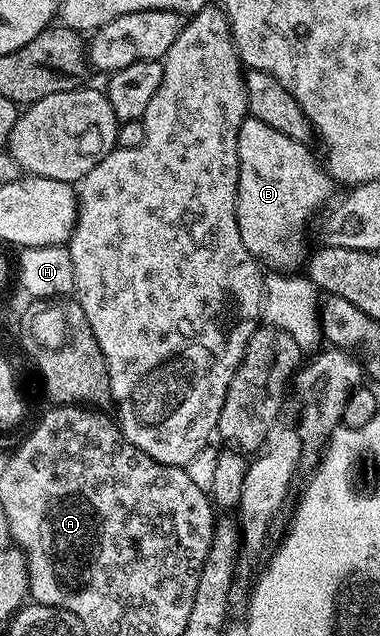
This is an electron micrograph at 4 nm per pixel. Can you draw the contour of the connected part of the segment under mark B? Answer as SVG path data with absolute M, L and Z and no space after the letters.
M251 116L238 132L238 236L256 259L276 272L296 272L305 265L304 229L333 197L332 177L308 148Z

